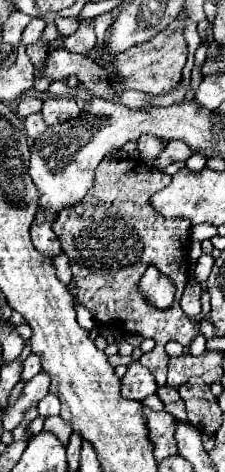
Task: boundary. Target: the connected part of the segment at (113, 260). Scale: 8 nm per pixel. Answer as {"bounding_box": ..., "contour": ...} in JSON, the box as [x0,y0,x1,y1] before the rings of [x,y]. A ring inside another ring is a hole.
{"bounding_box":[52,153,198,387],"contour":[[[108,153],[96,169],[94,187],[88,195],[76,207],[60,211],[52,223],[52,231],[62,243],[62,251],[70,259],[72,275],[78,281],[76,291],[80,293],[80,303],[92,317],[104,327],[138,333],[156,341],[156,347],[142,355],[140,363],[150,369],[158,387],[166,383],[166,365],[170,359],[164,345],[172,339],[190,343],[198,333],[198,327],[180,309],[182,289],[188,283],[186,255],[190,247],[190,223],[186,219],[168,221],[150,207],[150,197],[164,189],[171,179],[170,175],[154,167],[144,167],[136,159],[116,159]],[[152,263],[176,283],[178,293],[168,309],[148,305],[142,291],[138,291],[140,275]]]}

